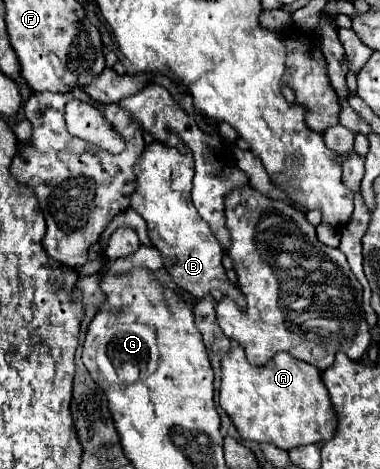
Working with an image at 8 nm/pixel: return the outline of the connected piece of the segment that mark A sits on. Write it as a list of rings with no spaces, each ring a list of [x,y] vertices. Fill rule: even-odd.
[[[233,347],[223,357],[223,377],[219,389],[219,405],[235,423],[243,439],[257,443],[273,443],[279,449],[293,449],[309,443],[323,443],[333,437],[337,419],[329,401],[329,393],[321,383],[321,371],[313,365],[277,353],[265,365],[251,365],[243,347]]]

